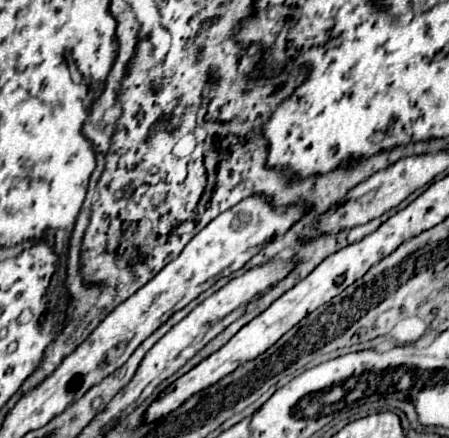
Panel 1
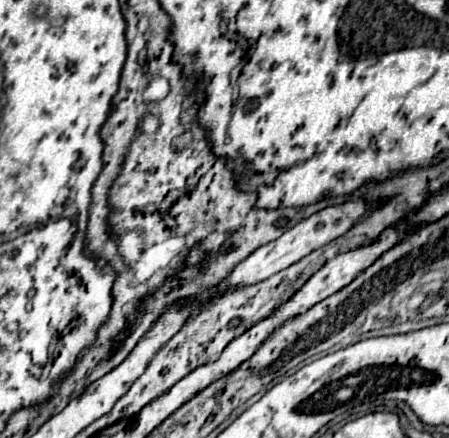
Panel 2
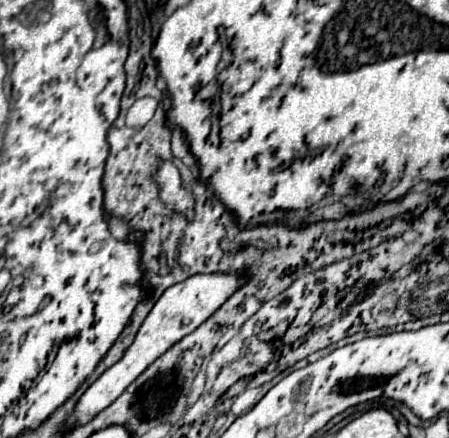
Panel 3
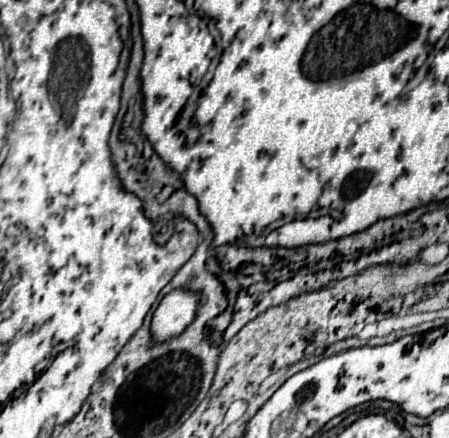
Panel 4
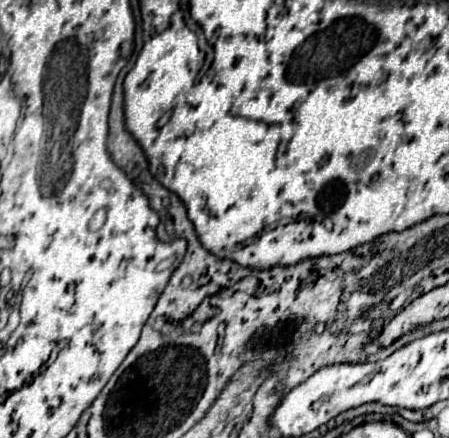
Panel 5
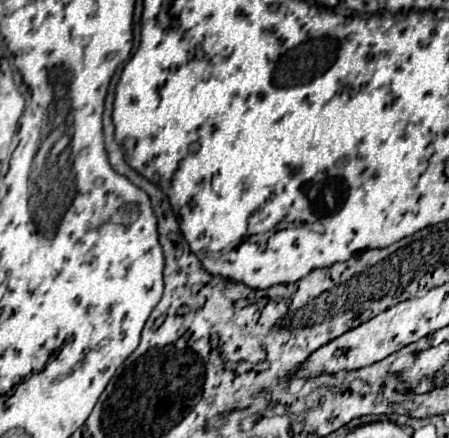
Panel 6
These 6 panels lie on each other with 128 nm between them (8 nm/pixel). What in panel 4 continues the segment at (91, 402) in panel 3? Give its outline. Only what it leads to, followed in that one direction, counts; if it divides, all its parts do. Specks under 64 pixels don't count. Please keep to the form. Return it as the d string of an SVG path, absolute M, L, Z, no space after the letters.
M174 290L168 296L164 296L152 320L154 340L164 342L172 336L178 336L194 320L196 306L198 294L190 290Z

